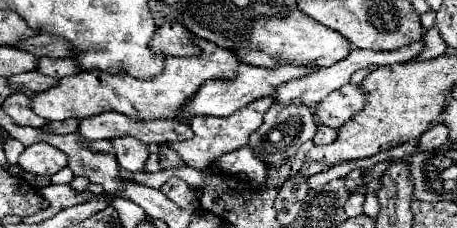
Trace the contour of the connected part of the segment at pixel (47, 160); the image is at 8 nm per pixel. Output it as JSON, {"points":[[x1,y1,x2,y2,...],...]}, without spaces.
{"points":[[37,142,25,148,19,156,19,166,39,176,53,176,67,166,67,156,45,142]]}

